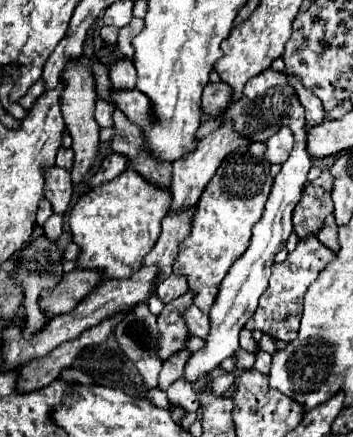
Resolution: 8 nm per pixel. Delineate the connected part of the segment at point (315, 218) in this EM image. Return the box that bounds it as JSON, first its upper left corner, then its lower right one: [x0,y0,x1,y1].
[294,170,334,240]

